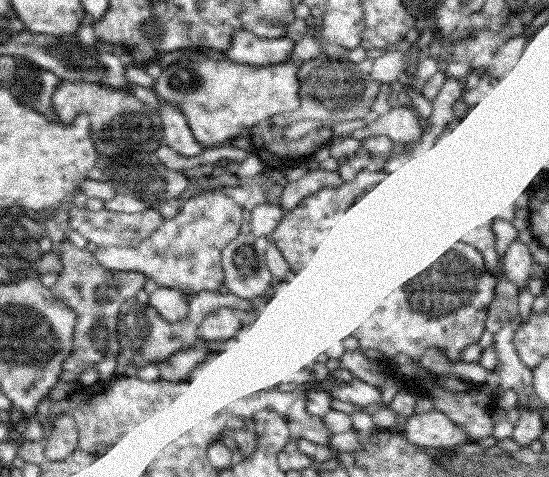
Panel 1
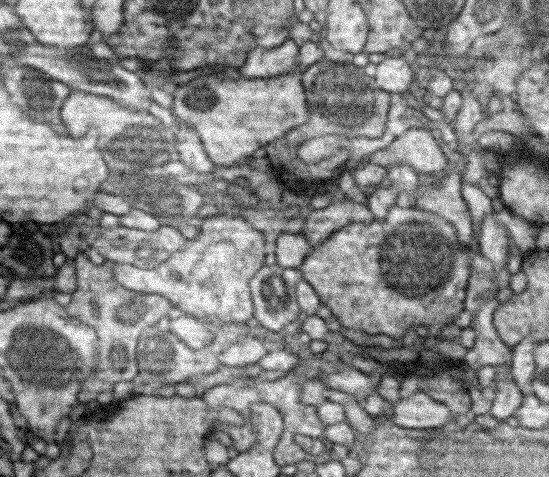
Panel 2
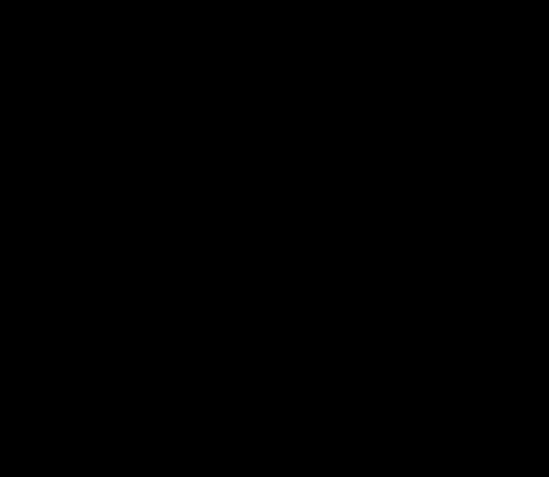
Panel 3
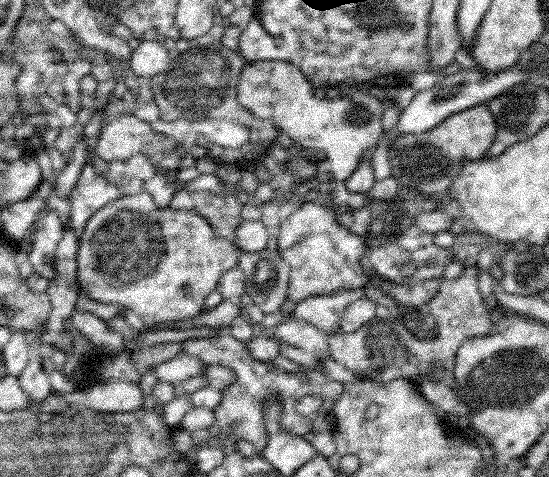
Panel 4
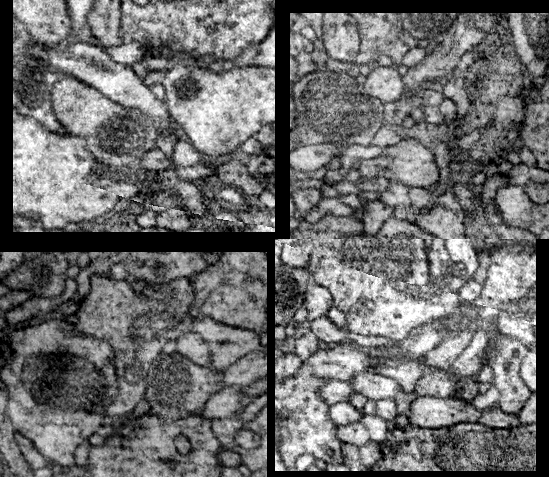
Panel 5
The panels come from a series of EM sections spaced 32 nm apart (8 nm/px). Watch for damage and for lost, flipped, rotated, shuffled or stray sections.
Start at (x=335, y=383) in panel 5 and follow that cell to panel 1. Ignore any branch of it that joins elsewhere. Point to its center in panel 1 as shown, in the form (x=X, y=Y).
(x=319, y=404)

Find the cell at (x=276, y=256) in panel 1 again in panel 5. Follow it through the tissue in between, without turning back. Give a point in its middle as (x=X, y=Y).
(x=319, y=300)

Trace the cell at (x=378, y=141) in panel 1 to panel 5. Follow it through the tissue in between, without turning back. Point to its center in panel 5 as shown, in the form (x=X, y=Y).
(x=397, y=195)

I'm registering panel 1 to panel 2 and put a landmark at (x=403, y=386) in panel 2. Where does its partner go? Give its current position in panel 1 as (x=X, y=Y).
(x=419, y=404)

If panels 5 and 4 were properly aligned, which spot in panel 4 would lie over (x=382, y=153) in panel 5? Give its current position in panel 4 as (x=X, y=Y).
(x=153, y=128)

